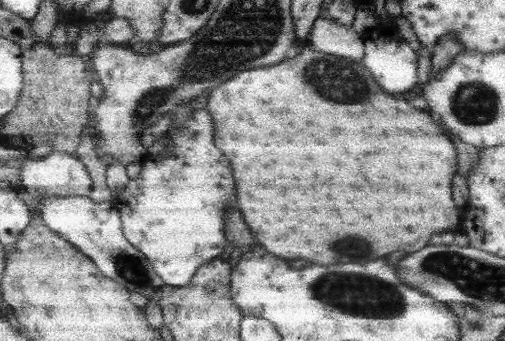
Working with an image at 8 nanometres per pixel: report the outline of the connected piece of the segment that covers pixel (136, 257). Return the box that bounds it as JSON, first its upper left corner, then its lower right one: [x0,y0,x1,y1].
[32,196,165,300]

